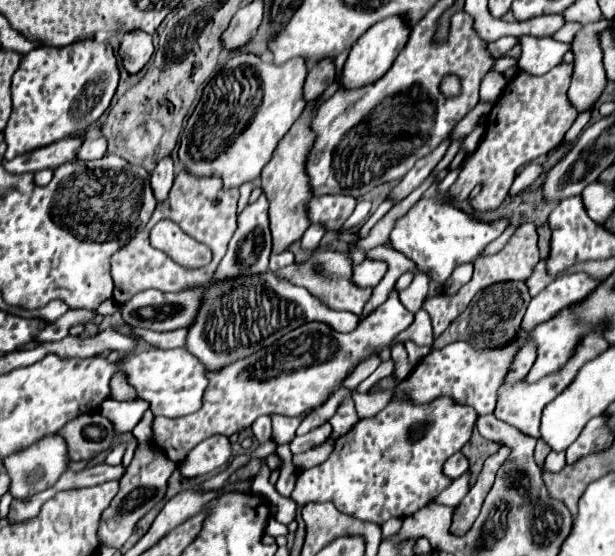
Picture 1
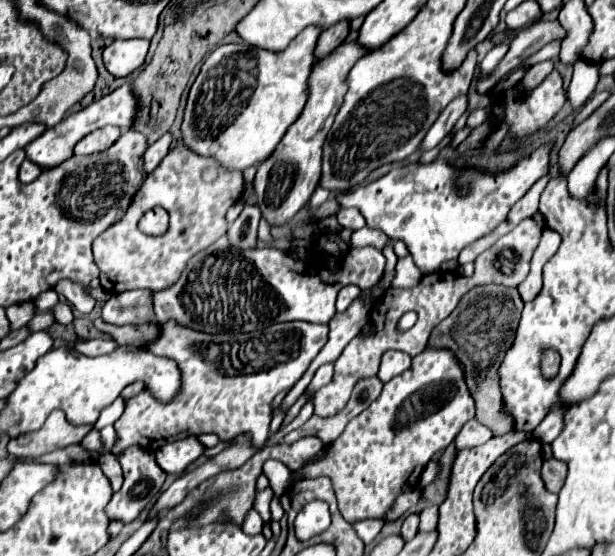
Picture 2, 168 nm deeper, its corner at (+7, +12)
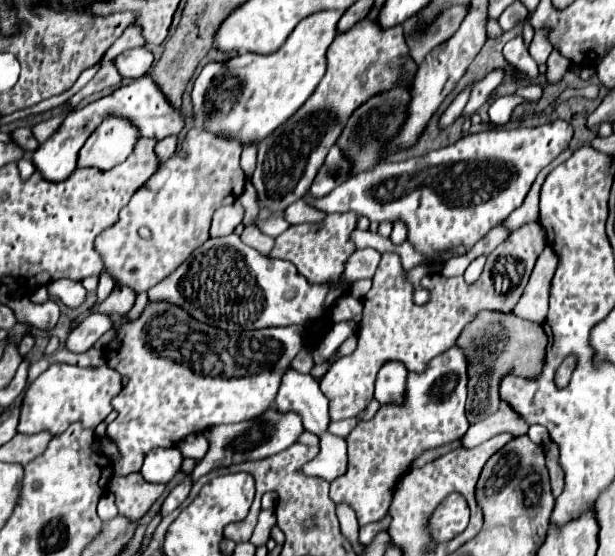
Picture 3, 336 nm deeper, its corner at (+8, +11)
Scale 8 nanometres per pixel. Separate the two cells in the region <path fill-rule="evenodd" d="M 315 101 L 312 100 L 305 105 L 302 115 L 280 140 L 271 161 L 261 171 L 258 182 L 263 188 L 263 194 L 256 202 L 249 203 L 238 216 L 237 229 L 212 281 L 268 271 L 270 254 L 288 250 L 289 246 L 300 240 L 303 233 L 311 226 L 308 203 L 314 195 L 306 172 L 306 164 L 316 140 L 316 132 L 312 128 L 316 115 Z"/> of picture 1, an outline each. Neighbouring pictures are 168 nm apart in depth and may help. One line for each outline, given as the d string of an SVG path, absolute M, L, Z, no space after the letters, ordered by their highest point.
M315 102L305 105L303 113L293 123L292 128L280 140L274 150L271 161L261 171L259 183L263 194L269 201L270 234L272 234L272 253L288 250L292 243L300 240L303 233L311 226L308 215L308 203L314 198L309 175L306 172L308 156L316 140L316 132L312 123L316 115Z
M261 195L254 203L249 203L238 216L237 229L229 242L225 257L221 259L212 281L223 281L224 278L242 274L256 274L268 271L272 253L272 234L270 234L269 201Z

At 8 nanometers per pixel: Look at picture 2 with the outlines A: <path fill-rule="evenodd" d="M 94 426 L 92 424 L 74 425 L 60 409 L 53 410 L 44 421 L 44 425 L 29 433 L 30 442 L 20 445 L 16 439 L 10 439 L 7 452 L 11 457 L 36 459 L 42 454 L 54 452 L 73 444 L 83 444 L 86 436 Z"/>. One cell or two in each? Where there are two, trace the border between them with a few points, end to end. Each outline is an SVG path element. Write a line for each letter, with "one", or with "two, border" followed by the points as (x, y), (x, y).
A: one

